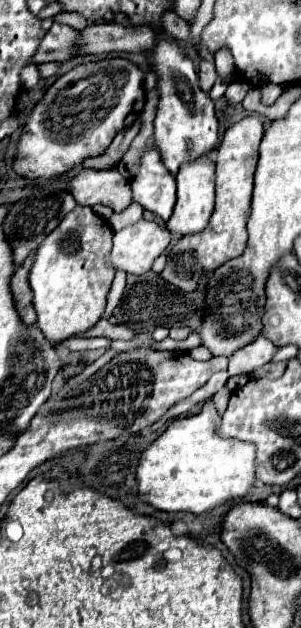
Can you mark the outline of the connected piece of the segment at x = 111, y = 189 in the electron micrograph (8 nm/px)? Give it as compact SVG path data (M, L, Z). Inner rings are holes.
M84 169L70 181L70 193L74 193L78 205L92 207L102 203L112 207L114 213L122 213L132 205L130 181L124 179L118 169L110 169L106 173Z

